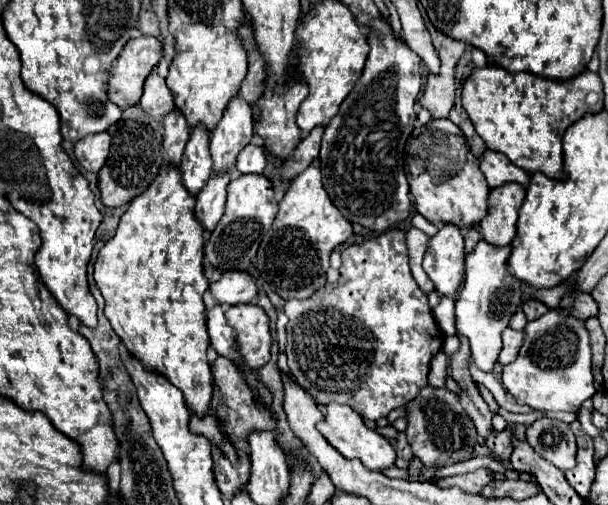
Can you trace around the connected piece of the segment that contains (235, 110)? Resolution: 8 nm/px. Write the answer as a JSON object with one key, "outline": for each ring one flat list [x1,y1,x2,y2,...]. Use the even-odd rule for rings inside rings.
{"outline":[[241,96,229,100,219,124,211,132,211,156,213,170,225,170,235,166,237,154,253,138,253,110]]}

